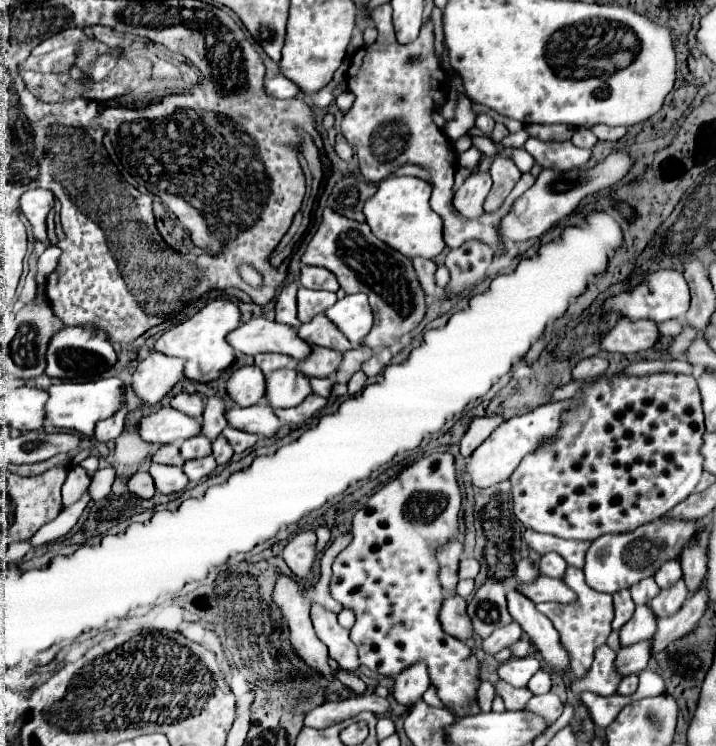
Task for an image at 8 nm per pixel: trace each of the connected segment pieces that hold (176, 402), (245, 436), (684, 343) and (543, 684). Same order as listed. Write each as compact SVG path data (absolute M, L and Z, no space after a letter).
M177 394L175 398L171 398L171 408L191 416L191 418L197 418L203 414L203 402L201 402L201 396L199 394Z
M225 428L223 436L229 440L229 444L233 446L235 452L245 452L247 448L251 448L257 442L257 434L249 434L249 432L241 432L235 428Z
M685 326L683 328L683 332L673 340L673 346L671 346L671 356L673 358L679 358L679 356L683 356L683 352L685 352L685 348L689 346L689 342L695 338L695 330L693 328L689 328L689 326Z
M539 670L539 672L529 680L527 688L529 688L533 694L545 694L545 692L549 692L549 688L551 688L549 672L547 672L547 670Z

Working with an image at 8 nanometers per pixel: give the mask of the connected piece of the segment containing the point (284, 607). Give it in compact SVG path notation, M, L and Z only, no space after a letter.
M341 534L341 536L335 538L333 544L321 554L317 584L313 584L313 586L299 586L293 578L279 574L279 578L277 578L277 582L275 582L275 588L273 588L273 594L271 594L271 600L279 606L279 610L281 610L281 614L283 614L283 620L287 622L287 628L289 628L289 644L291 644L295 656L297 656L305 666L309 666L311 670L315 670L319 676L323 676L323 678L329 680L329 682L335 680L335 674L333 674L333 670L331 670L329 664L327 664L329 652L327 652L327 646L317 638L309 614L311 614L311 606L313 606L313 604L321 604L323 608L327 608L327 610L331 610L331 612L335 612L335 614L341 612L341 604L335 602L335 600L331 598L331 594L329 594L329 578L331 578L331 562L333 562L333 558L335 558L341 550L345 550L349 544L351 544L351 534Z

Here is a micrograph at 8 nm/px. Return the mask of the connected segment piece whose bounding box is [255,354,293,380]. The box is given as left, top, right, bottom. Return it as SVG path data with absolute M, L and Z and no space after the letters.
M257 354L255 356L255 366L259 366L263 370L265 380L267 380L269 372L293 366L293 358L289 358L285 354Z

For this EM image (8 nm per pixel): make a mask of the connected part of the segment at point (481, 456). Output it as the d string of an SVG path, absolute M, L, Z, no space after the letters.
M569 402L543 404L543 406L537 406L535 410L523 414L523 416L515 416L515 418L509 418L507 422L503 422L503 426L499 426L499 428L467 458L465 472L467 472L469 480L471 480L471 484L477 486L477 488L489 488L489 486L495 486L495 484L507 480L525 454L533 452L539 444L543 444L545 440L549 440L549 438L555 436L557 428L559 428L559 414L561 414L561 410L565 410L565 408L569 408L569 406L571 406Z

